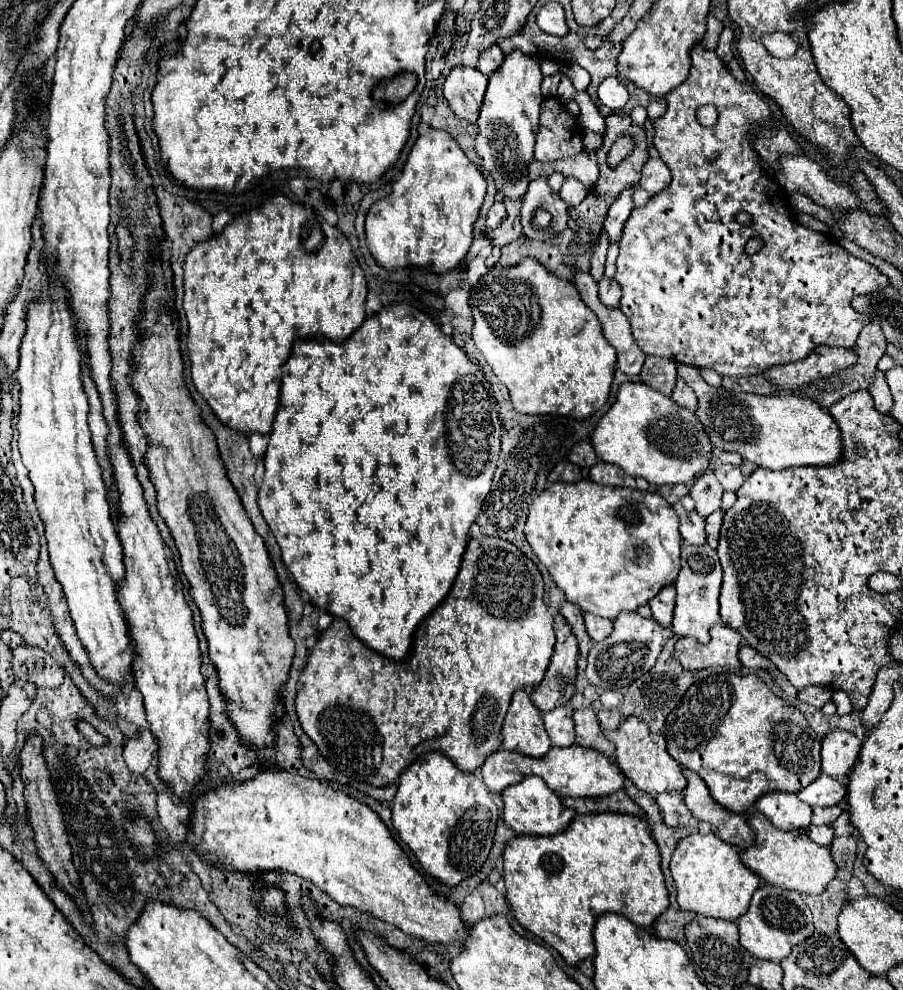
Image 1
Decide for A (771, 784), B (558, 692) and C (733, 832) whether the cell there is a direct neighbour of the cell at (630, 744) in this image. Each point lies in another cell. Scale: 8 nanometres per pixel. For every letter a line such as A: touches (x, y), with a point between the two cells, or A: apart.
A: touches (669, 752)
B: apart
C: touches (685, 779)

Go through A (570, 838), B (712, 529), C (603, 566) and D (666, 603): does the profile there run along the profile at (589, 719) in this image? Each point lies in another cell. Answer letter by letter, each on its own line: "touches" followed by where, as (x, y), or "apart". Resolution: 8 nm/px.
A: apart
B: apart
C: apart
D: apart

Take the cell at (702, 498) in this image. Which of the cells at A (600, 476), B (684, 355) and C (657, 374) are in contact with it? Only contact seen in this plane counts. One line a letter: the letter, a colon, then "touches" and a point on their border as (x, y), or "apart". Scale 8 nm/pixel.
A: apart
B: apart
C: apart

